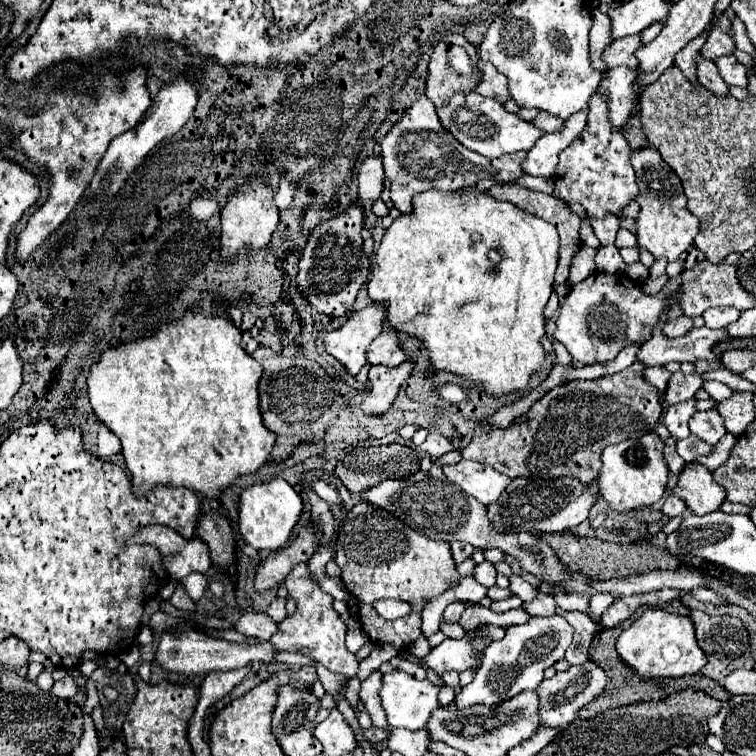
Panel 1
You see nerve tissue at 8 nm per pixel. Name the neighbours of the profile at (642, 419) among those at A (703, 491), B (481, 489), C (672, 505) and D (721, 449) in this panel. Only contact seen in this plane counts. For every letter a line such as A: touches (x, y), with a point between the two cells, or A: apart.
A: apart
B: touches (488, 465)
C: apart
D: apart

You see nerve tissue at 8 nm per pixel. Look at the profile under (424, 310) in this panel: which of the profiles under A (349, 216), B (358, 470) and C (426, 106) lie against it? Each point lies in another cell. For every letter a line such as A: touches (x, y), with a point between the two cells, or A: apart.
A: touches (369, 272)
B: apart
C: touches (426, 191)

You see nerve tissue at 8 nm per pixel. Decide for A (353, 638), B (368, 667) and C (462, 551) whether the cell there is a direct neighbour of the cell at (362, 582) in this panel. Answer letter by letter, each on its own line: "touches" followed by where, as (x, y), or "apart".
A: touches (365, 633)
B: touches (389, 644)
C: touches (451, 554)

